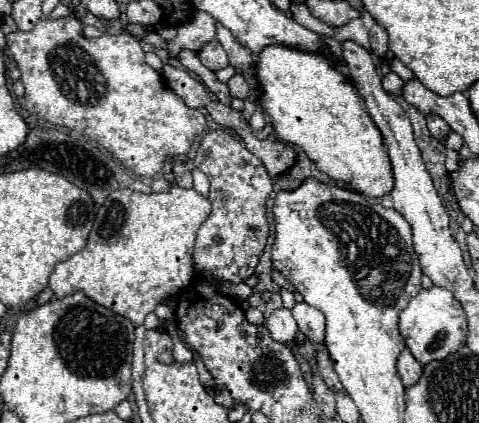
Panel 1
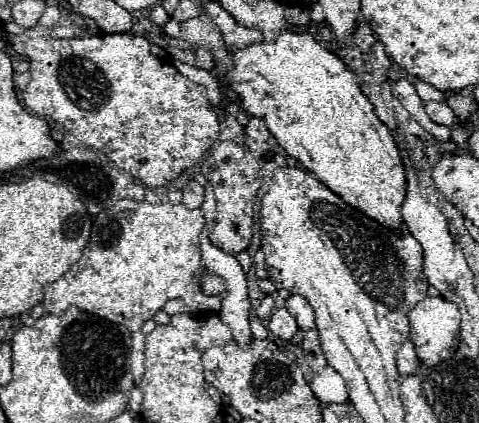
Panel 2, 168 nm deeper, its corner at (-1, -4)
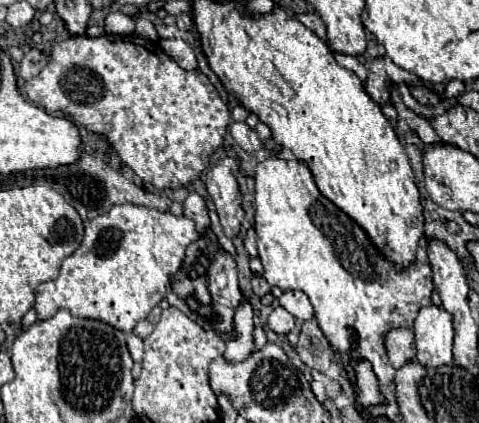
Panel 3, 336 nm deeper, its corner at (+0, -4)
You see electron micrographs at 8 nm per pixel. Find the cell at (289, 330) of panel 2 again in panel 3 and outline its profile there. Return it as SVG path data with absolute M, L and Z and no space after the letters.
M281 306L273 308L273 312L271 312L271 316L269 316L269 328L271 328L273 332L277 332L277 334L287 334L289 330L293 330L293 326L295 326L295 318L293 318L285 308L281 308Z

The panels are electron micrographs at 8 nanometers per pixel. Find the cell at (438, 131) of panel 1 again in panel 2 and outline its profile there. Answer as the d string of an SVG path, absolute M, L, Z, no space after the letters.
M426 102L426 114L430 120L438 124L454 124L456 116L454 110L446 102Z

